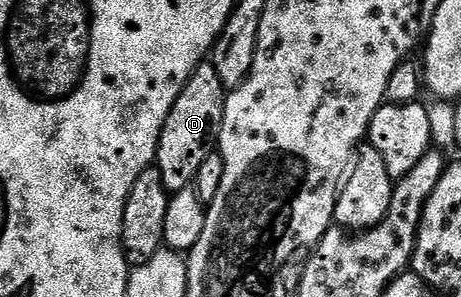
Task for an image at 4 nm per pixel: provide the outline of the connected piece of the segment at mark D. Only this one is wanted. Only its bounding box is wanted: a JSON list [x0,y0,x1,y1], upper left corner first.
[155,62,227,194]

